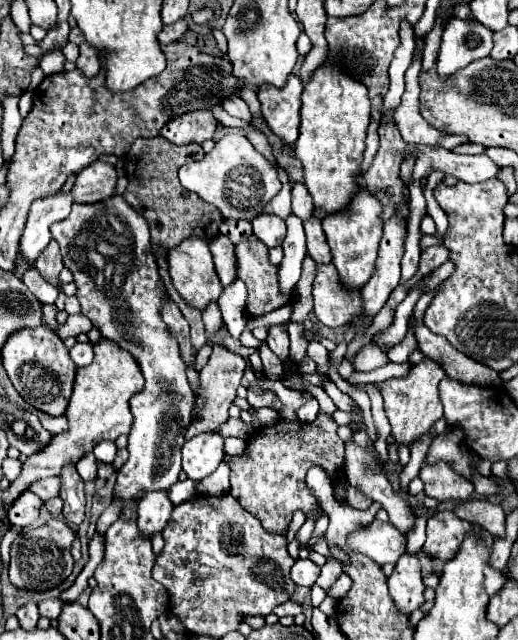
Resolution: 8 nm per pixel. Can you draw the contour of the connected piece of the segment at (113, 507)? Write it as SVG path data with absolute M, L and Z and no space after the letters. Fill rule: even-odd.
M115 499L115 501L101 513L101 517L99 517L99 521L97 521L97 531L99 531L101 535L105 535L107 527L109 527L113 521L117 521L119 511L121 511L121 499Z

